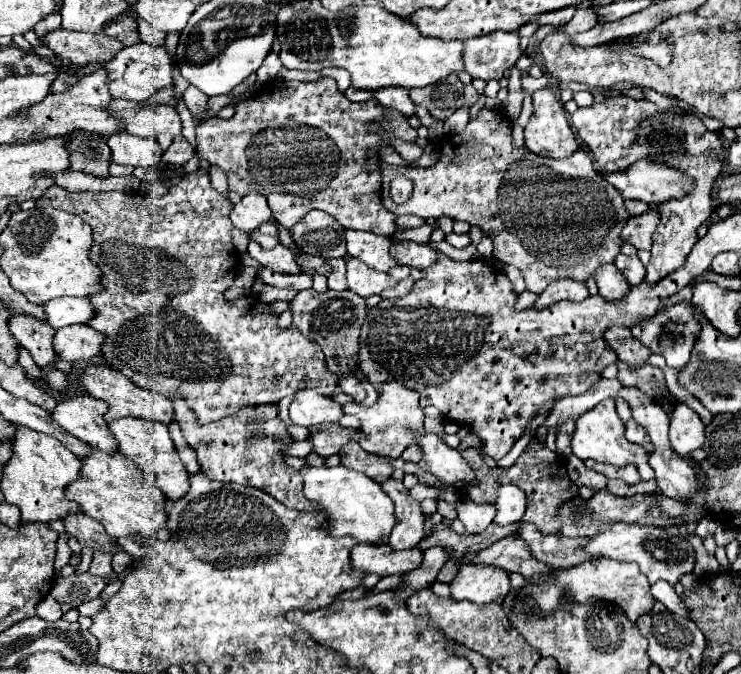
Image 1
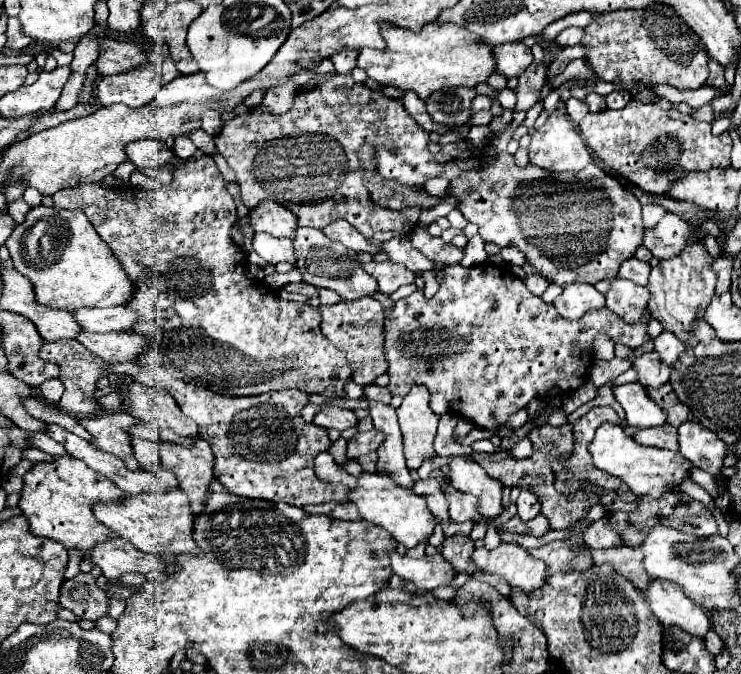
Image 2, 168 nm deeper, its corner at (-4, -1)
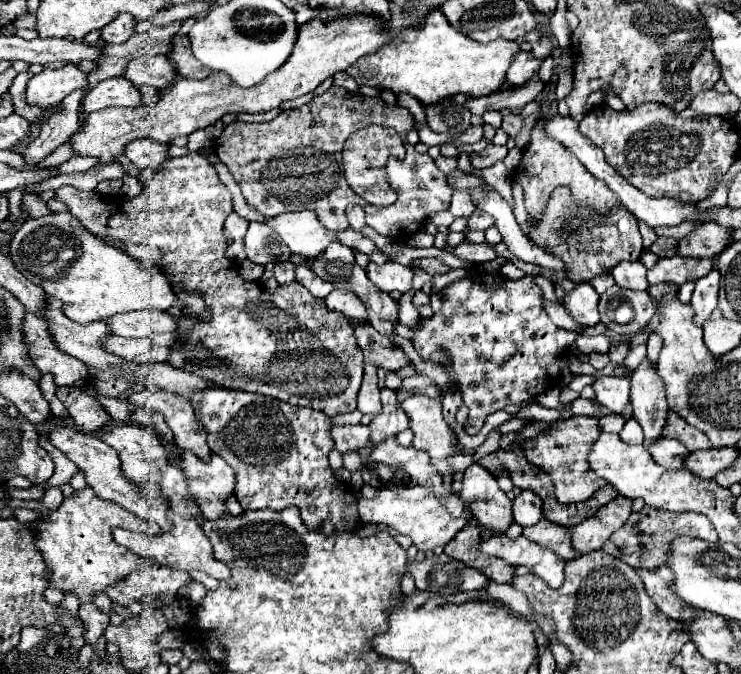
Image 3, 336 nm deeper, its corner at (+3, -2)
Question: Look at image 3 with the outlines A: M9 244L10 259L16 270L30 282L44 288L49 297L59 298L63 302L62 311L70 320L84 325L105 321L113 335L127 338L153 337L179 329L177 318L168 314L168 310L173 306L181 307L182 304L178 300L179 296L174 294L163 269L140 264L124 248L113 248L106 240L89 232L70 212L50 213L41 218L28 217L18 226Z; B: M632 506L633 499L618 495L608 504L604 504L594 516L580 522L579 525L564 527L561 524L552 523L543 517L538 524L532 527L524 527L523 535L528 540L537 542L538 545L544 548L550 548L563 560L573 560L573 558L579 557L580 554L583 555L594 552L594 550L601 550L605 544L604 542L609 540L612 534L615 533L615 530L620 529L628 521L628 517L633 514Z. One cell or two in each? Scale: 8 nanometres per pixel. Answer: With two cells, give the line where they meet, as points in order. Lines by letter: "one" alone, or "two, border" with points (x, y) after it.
A: two, border (167, 312), (152, 308), (124, 311), (122, 313), (114, 313), (105, 321)
B: two, border (568, 527), (572, 545), (580, 553)

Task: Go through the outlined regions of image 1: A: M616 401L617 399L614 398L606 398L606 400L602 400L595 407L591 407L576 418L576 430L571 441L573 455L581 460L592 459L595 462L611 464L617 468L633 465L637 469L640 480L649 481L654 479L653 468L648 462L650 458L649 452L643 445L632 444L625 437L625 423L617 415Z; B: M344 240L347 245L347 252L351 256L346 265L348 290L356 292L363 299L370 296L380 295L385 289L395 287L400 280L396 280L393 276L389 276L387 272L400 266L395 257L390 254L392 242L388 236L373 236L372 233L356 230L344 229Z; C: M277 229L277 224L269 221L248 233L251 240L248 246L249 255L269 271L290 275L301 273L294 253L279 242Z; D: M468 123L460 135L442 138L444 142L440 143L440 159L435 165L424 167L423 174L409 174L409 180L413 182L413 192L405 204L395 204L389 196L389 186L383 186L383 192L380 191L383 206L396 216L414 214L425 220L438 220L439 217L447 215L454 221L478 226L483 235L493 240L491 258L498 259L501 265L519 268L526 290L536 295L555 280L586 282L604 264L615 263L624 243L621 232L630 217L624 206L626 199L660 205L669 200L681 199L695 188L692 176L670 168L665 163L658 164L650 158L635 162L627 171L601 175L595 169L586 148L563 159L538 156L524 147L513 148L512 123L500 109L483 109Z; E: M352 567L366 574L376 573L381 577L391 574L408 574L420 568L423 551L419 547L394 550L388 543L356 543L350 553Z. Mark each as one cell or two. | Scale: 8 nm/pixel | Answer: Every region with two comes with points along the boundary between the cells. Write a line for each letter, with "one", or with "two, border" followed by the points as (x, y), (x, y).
A: one
B: two, border (351, 257), (361, 259), (369, 267), (386, 273)
C: two, border (251, 241), (254, 239), (261, 246), (267, 248), (279, 243)
D: two, border (604, 175), (603, 177), (625, 199)
E: one

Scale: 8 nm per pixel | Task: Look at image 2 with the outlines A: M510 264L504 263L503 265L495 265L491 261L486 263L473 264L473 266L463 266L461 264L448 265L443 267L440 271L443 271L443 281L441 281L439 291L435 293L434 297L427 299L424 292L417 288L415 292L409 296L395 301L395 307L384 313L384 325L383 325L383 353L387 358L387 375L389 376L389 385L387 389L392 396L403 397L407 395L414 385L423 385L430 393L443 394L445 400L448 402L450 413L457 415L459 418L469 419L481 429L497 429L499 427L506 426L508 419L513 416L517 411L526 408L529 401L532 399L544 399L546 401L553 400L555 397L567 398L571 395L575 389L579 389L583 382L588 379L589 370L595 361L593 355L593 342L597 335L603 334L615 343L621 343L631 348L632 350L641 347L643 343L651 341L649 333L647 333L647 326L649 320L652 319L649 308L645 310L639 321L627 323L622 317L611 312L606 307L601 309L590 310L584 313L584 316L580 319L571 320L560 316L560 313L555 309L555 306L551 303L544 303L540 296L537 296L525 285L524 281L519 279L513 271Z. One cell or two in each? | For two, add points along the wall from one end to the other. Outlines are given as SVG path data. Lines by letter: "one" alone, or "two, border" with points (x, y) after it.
A: one

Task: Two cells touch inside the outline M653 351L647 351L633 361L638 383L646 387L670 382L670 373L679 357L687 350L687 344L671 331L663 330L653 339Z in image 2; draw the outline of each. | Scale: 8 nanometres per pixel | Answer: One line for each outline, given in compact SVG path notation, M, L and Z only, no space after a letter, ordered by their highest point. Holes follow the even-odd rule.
M663 330L660 335L653 339L654 351L659 354L660 361L671 366L676 365L679 357L687 350L687 344L675 337L671 331Z
M654 350L637 357L633 361L632 369L635 369L638 383L643 386L656 388L670 382L672 367L660 361L659 354Z

